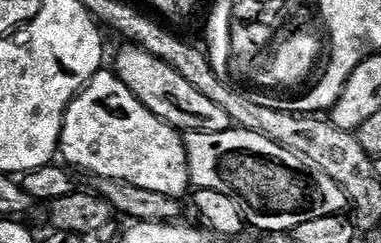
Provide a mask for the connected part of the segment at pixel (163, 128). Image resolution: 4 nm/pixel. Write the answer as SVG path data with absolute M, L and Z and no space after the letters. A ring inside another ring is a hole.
M107 68L93 75L63 113L59 154L68 167L76 171L88 170L96 179L113 178L177 199L182 199L183 193L192 189L183 134L153 116L153 112L149 112L149 108L145 108L145 104Z

